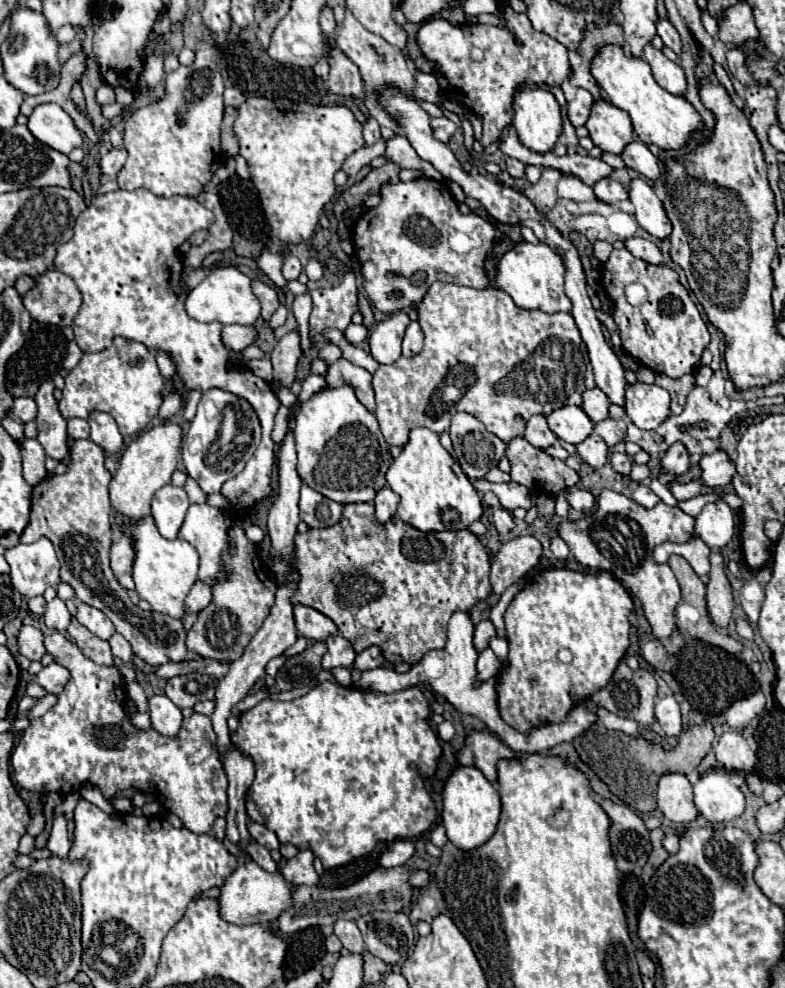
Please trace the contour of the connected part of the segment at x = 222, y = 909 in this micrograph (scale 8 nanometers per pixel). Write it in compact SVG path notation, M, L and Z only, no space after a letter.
M247 862L231 872L221 886L221 894L217 898L219 914L225 922L237 926L251 926L251 924L267 924L275 920L285 908L291 904L291 884L283 880L279 872L269 874L261 870L255 862Z

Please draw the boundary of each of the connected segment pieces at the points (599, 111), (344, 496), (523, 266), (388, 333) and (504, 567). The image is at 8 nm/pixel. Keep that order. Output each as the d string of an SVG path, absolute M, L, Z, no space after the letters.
M597 100L593 104L585 126L593 144L599 146L603 152L621 154L621 148L625 148L629 140L635 140L629 114L609 104L607 100Z
M343 386L323 390L301 404L295 426L297 442L297 474L299 478L339 504L369 502L377 488L383 488L385 472L389 468L389 444L379 432L373 412L369 412L355 396L353 388Z
M519 242L507 254L501 256L497 264L497 274L495 274L495 286L507 292L519 308L543 310L549 314L569 312L571 300L565 296L563 276L565 276L565 266L561 262L561 256L553 248L549 248L543 242L539 244Z
M399 310L393 312L391 318L373 326L369 334L369 346L371 356L379 364L393 364L401 356L401 340L409 322L409 316L403 310Z
M517 536L509 542L503 542L499 552L491 560L491 586L493 594L487 598L487 604L493 607L499 596L515 582L529 572L541 556L541 544L533 536Z

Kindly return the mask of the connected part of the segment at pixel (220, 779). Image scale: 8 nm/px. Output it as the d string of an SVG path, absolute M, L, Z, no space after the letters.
M51 632L51 634L45 636L45 650L53 656L53 662L65 666L65 668L71 672L71 678L69 678L69 682L65 684L63 692L57 696L57 704L55 704L53 708L49 708L49 712L47 712L45 716L37 718L37 720L31 720L29 728L23 732L21 740L17 742L17 746L15 746L13 754L11 754L11 768L13 768L15 784L17 784L19 788L25 788L25 790L35 790L35 792L61 792L61 794L71 794L71 792L81 790L85 784L93 784L93 786L97 786L97 788L101 790L101 794L103 794L107 800L113 798L117 792L121 792L121 790L125 790L125 788L139 788L139 790L145 792L145 794L155 794L155 796L163 802L163 806L165 806L169 812L173 812L173 814L177 814L177 816L181 818L181 822L183 822L185 828L189 828L191 832L197 832L197 834L207 834L207 832L211 830L215 818L227 814L227 792L225 792L225 790L227 790L227 776L225 776L225 770L223 770L219 752L217 752L217 748L215 748L215 732L213 732L211 720L209 720L207 716L203 716L203 714L193 714L193 716L189 716L189 718L183 718L181 730L179 730L179 734L173 736L173 738L171 738L171 736L159 734L155 728L139 730L139 728L135 728L135 726L131 724L131 718L127 716L127 712L125 712L125 708L123 708L123 704L125 704L125 682L123 682L123 678L121 678L121 674L119 674L119 670L117 670L115 666L99 666L99 664L87 660L87 658L81 654L81 650L77 648L77 644L71 642L71 640L69 640L65 634L61 634L61 632Z

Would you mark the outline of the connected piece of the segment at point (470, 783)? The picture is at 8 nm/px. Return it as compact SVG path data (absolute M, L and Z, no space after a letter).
M457 766L445 780L443 786L443 826L447 828L447 838L461 850L473 850L485 844L499 822L501 800L495 786L475 768L475 766Z

